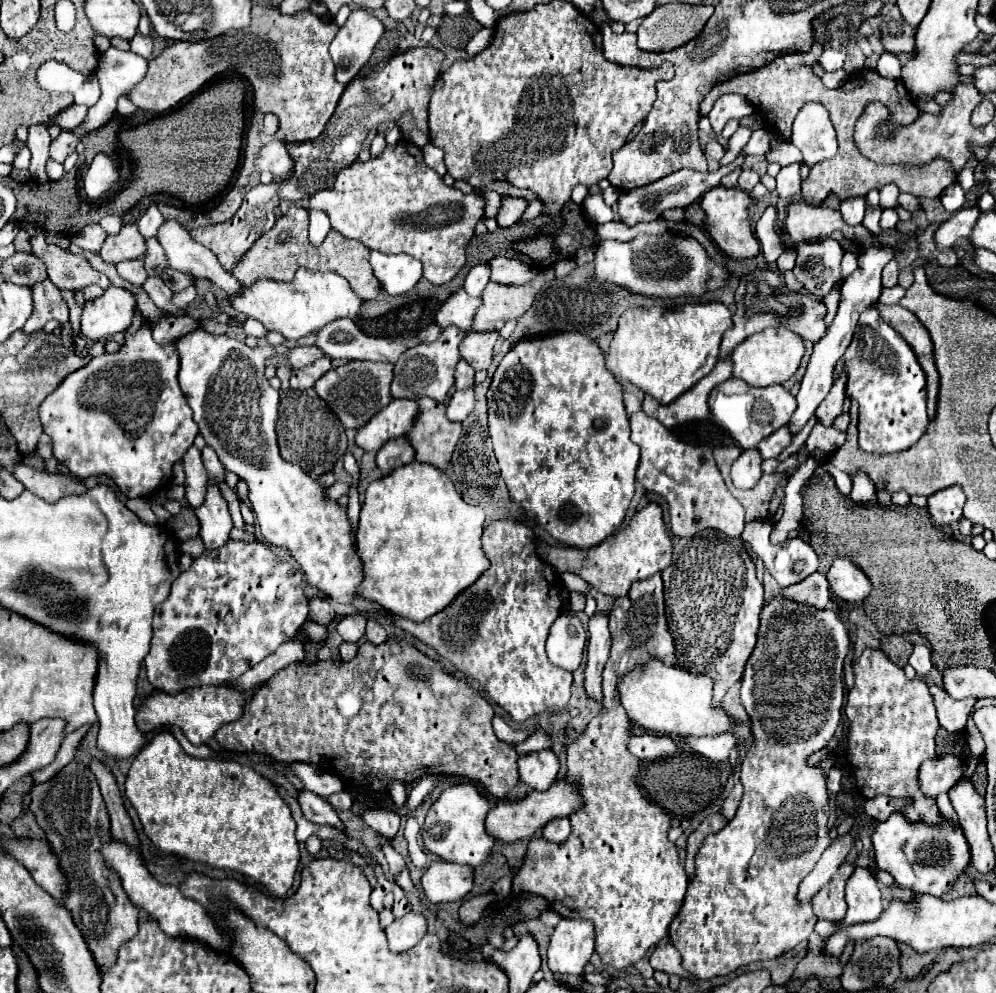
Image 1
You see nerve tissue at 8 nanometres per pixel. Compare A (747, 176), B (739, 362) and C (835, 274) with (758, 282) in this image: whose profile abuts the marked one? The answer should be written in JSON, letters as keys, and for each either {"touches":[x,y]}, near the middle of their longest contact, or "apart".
{"A":"apart","B":{"touches":[764,329]},"C":{"touches":[813,294]}}

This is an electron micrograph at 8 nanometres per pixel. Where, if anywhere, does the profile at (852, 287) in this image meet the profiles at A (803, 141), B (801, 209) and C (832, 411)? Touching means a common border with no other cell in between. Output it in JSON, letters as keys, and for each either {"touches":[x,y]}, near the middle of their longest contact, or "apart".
{"A":"apart","B":{"touches":[872,245]},"C":{"touches":[825,396]}}

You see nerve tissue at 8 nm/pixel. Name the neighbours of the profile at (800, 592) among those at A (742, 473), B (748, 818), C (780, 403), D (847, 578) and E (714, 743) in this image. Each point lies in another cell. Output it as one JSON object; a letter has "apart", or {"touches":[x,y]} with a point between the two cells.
{"A":"apart","B":{"touches":[802,602]},"C":"apart","D":{"touches":[828,582]},"E":"apart"}

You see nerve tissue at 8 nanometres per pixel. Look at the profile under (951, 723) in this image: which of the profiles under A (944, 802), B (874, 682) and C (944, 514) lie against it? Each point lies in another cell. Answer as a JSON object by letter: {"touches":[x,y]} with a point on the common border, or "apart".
{"A":"apart","B":{"touches":[934,706]},"C":"apart"}

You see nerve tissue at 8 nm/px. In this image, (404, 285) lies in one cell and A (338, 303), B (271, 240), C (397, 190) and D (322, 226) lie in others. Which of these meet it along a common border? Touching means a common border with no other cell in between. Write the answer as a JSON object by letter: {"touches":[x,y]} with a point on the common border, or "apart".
{"A":"apart","B":{"touches":[372,270]},"C":{"touches":[400,253]},"D":"apart"}

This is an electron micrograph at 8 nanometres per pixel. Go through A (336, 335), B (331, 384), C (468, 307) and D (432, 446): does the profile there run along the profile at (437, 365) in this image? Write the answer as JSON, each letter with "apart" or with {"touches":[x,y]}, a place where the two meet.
{"A":{"touches":[405,350]},"B":{"touches":[391,381]},"C":{"touches":[456,326]},"D":{"touches":[431,399]}}

